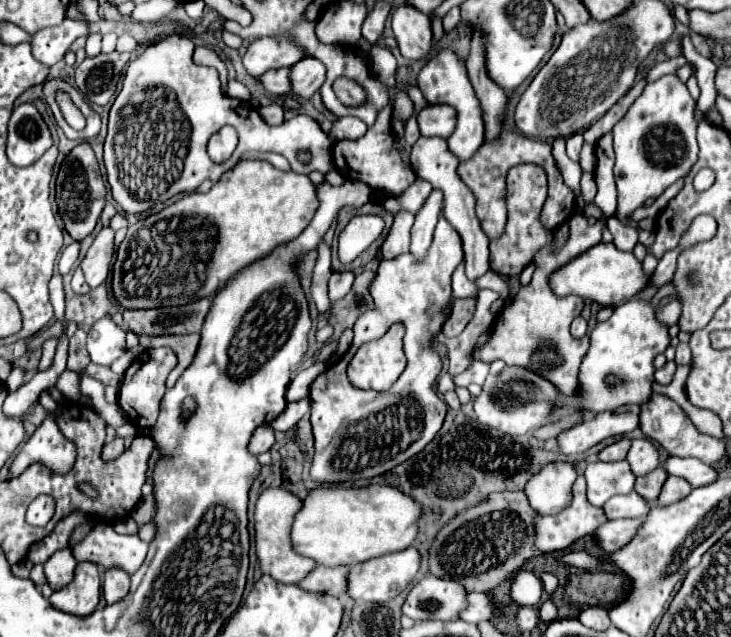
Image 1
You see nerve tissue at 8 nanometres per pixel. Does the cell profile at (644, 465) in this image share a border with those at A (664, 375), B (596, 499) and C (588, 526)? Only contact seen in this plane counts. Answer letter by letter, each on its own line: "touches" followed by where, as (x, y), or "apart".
A: apart
B: touches (630, 467)
C: apart

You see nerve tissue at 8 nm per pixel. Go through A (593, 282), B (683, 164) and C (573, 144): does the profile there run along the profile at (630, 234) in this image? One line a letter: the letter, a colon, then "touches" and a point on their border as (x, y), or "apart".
A: touches (620, 249)
B: touches (621, 221)
C: apart

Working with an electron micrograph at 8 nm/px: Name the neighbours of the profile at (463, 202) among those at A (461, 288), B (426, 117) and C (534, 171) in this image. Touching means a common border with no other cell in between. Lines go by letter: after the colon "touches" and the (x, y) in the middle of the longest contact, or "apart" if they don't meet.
A: touches (466, 274)
B: touches (433, 136)
C: touches (489, 254)

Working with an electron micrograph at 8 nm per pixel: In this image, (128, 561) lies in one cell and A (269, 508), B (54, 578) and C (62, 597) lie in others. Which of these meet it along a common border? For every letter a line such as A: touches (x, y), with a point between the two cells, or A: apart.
A: apart
B: touches (73, 555)
C: touches (93, 562)

